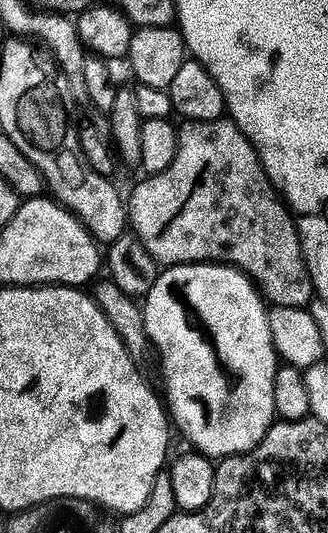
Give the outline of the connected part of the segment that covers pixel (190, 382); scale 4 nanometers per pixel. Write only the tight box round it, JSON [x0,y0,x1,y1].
[142,264,280,460]

